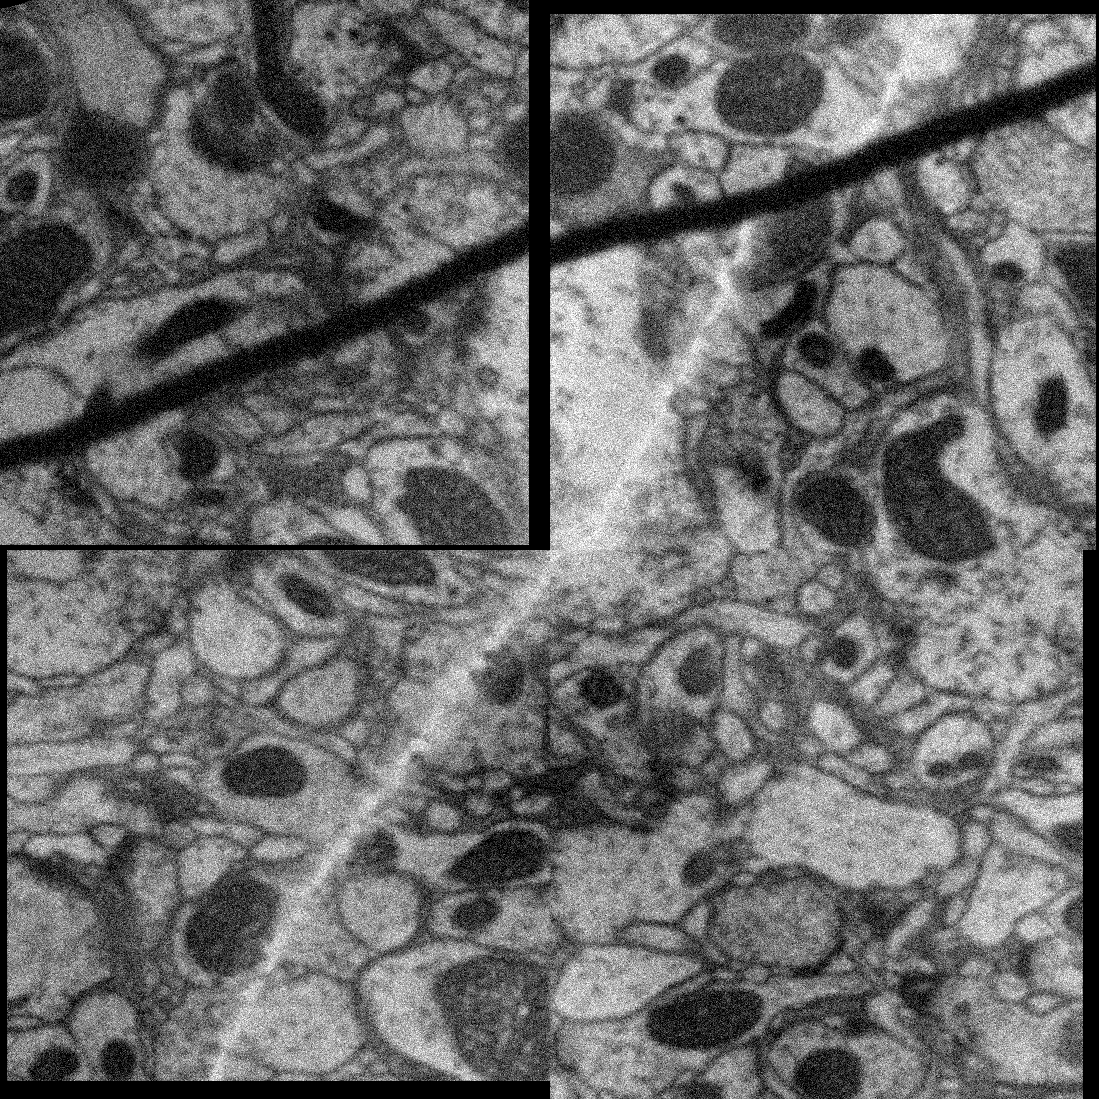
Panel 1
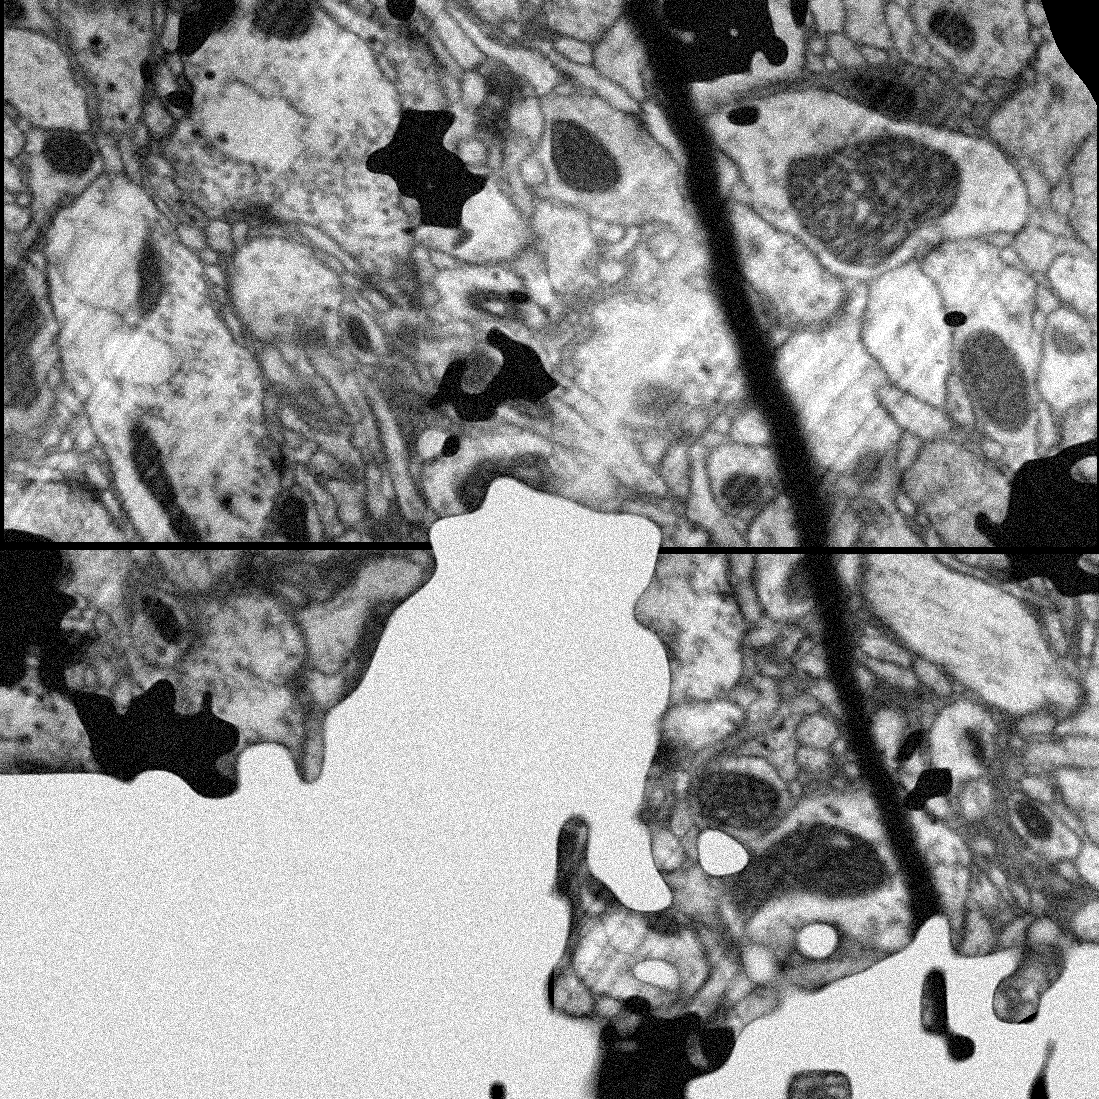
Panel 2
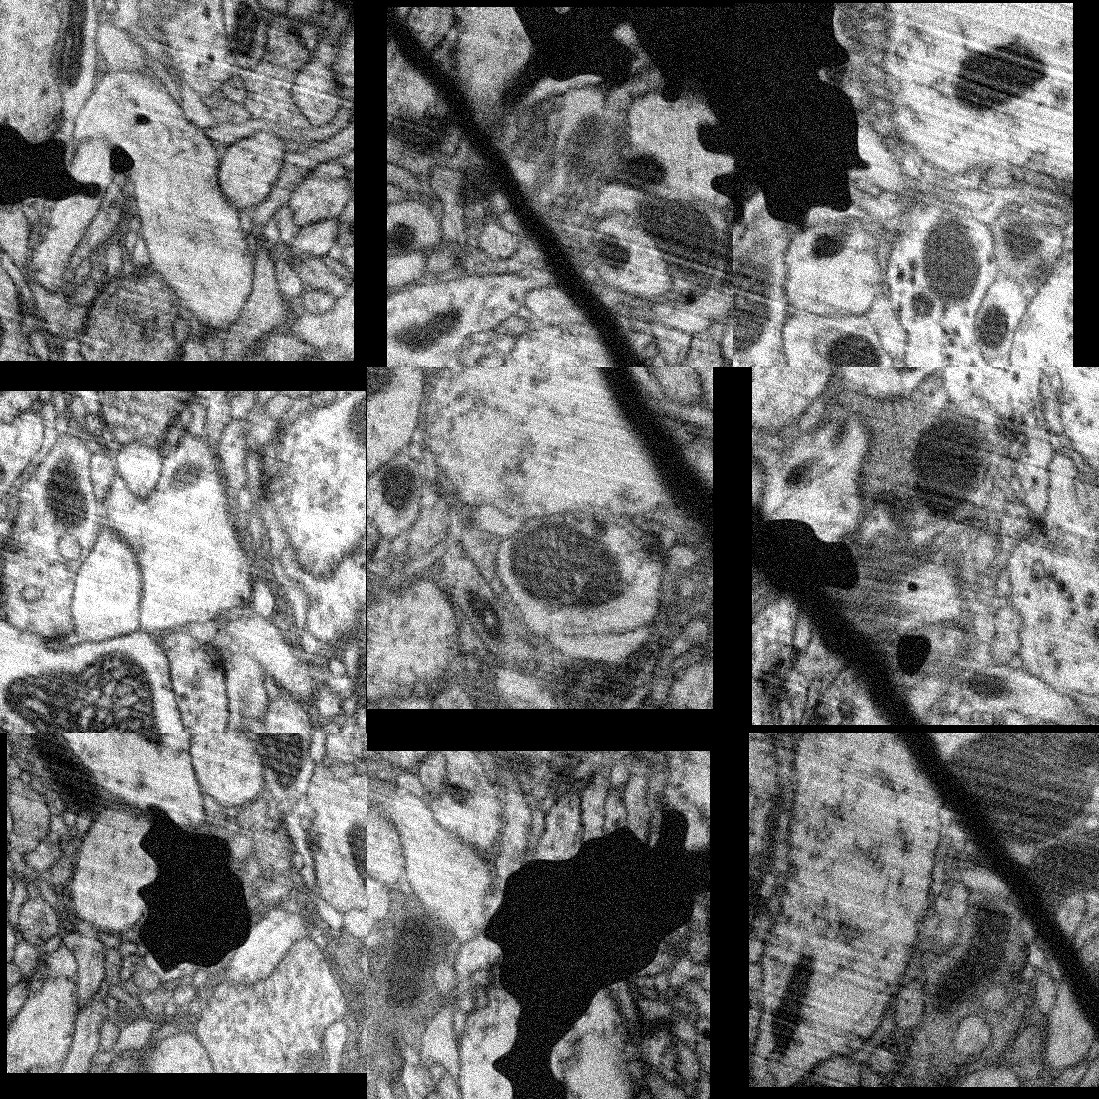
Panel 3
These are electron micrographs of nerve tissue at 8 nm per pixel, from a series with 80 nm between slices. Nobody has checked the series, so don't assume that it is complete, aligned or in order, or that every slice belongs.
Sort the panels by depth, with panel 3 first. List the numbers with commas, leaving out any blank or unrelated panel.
3, 2, 1

